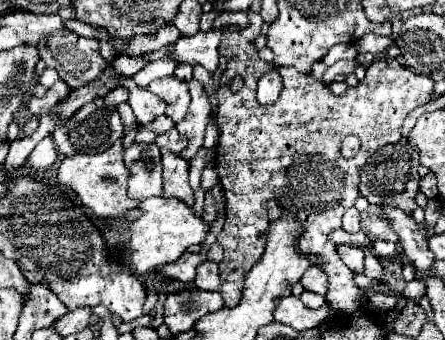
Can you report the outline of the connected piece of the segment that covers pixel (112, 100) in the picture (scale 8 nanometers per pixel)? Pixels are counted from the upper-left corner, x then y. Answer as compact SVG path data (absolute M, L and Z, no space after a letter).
M117 87L117 89L109 91L109 93L103 97L103 101L105 101L105 105L109 105L109 107L115 107L115 105L119 105L119 103L125 103L125 101L127 101L127 89L125 89L125 87Z

